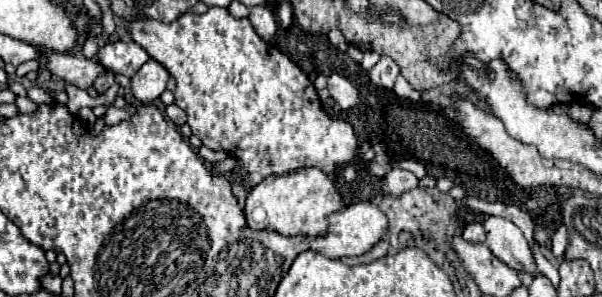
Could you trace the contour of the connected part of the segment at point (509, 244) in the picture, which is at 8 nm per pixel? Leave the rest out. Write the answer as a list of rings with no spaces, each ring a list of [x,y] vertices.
[[[486,217],[484,219],[486,229],[486,245],[498,257],[502,263],[516,271],[528,271],[538,273],[536,261],[530,253],[530,247],[522,235],[522,231],[508,219],[502,217]]]

